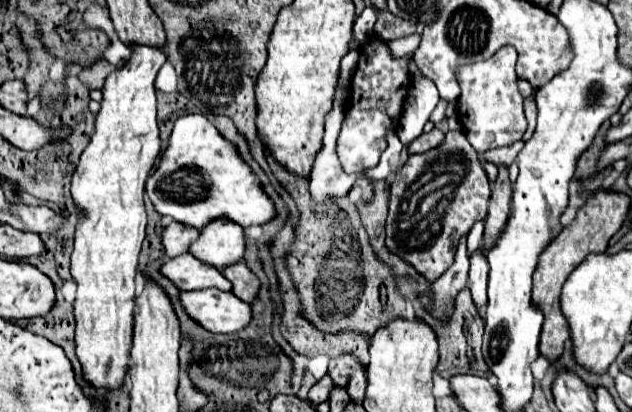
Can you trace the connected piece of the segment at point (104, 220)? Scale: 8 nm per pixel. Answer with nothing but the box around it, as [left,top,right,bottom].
[71,45,167,389]

